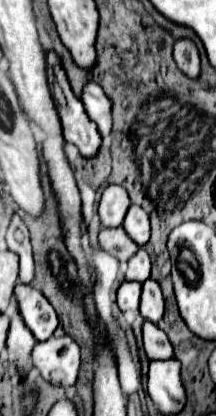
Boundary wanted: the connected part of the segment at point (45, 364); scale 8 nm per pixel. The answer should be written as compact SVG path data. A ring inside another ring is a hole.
M69 336L37 342L33 350L33 364L47 382L63 388L75 386L81 366L79 344Z

